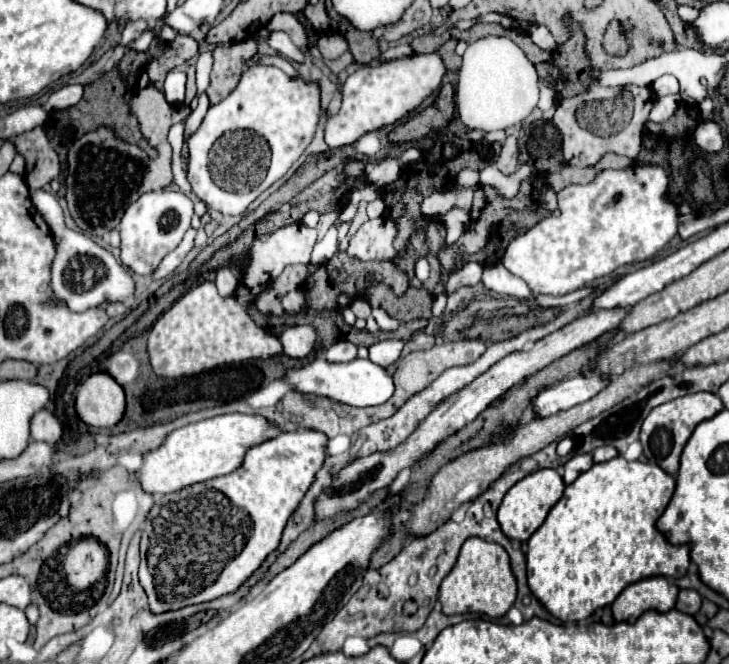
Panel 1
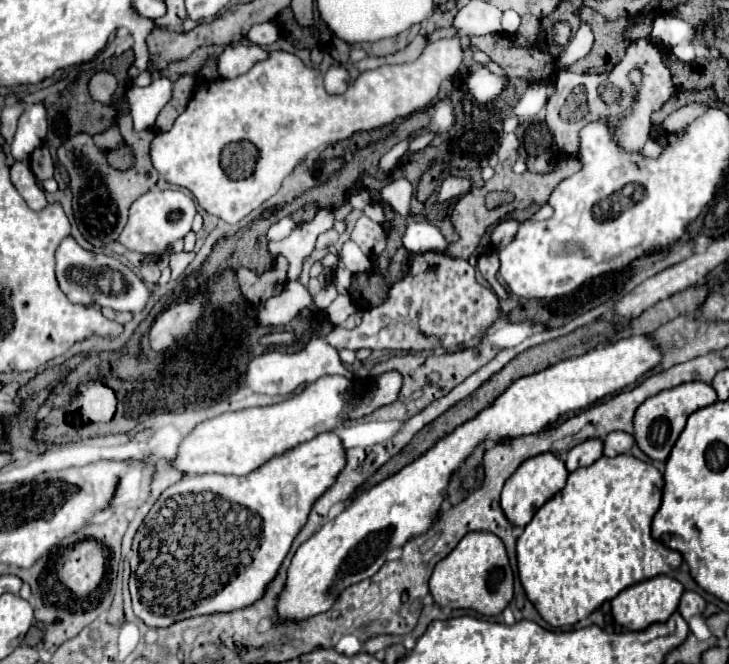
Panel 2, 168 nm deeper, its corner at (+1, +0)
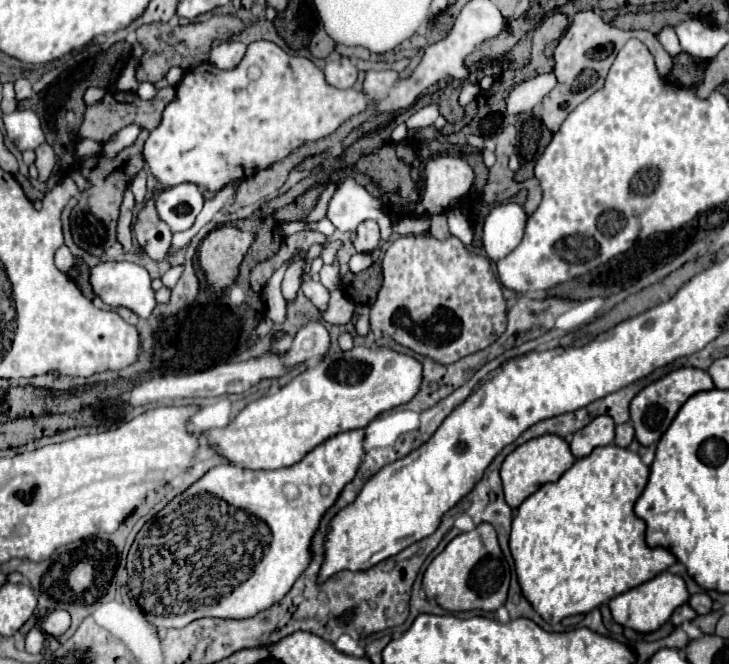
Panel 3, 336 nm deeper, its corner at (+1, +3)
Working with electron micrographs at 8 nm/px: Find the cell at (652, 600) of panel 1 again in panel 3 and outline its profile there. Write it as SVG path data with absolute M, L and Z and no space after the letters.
M662 572L656 578L652 578L652 580L640 584L636 588L632 588L632 590L628 590L628 592L612 598L608 606L610 606L612 618L620 626L632 628L636 632L654 632L654 630L658 630L672 616L672 612L678 606L686 604L688 598L690 598L690 594L688 594L686 584L684 584L684 580L680 576L670 574L670 572Z

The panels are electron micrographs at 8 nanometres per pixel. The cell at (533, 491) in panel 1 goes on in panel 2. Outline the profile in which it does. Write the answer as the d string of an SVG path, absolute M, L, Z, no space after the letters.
M544 453L544 455L536 455L532 459L526 459L518 469L516 473L506 481L504 489L502 489L502 511L506 515L506 519L514 525L514 527L520 527L524 529L534 513L548 501L552 499L556 493L560 493L566 485L566 479L568 479L568 471L566 471L566 465L552 453Z

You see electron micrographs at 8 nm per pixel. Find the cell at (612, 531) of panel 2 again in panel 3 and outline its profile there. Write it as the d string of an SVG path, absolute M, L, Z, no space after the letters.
M616 444L600 446L588 456L578 458L556 482L544 484L518 506L516 516L512 518L510 552L524 598L548 624L556 624L566 616L586 614L602 602L652 580L676 562L668 550L646 546L646 524L634 514L634 504L646 488L648 472L650 468L636 452Z

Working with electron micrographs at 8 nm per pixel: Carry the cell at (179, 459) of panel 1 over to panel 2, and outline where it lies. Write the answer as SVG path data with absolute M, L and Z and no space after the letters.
M392 371L380 377L376 389L366 389L358 395L358 381L348 381L340 375L328 375L282 403L222 413L218 417L198 423L192 429L192 433L180 443L178 455L170 461L170 467L178 469L184 475L248 475L272 455L280 455L304 441L310 441L318 433L334 431L346 419L364 417L376 407L392 403L400 391L400 383L400 375Z

